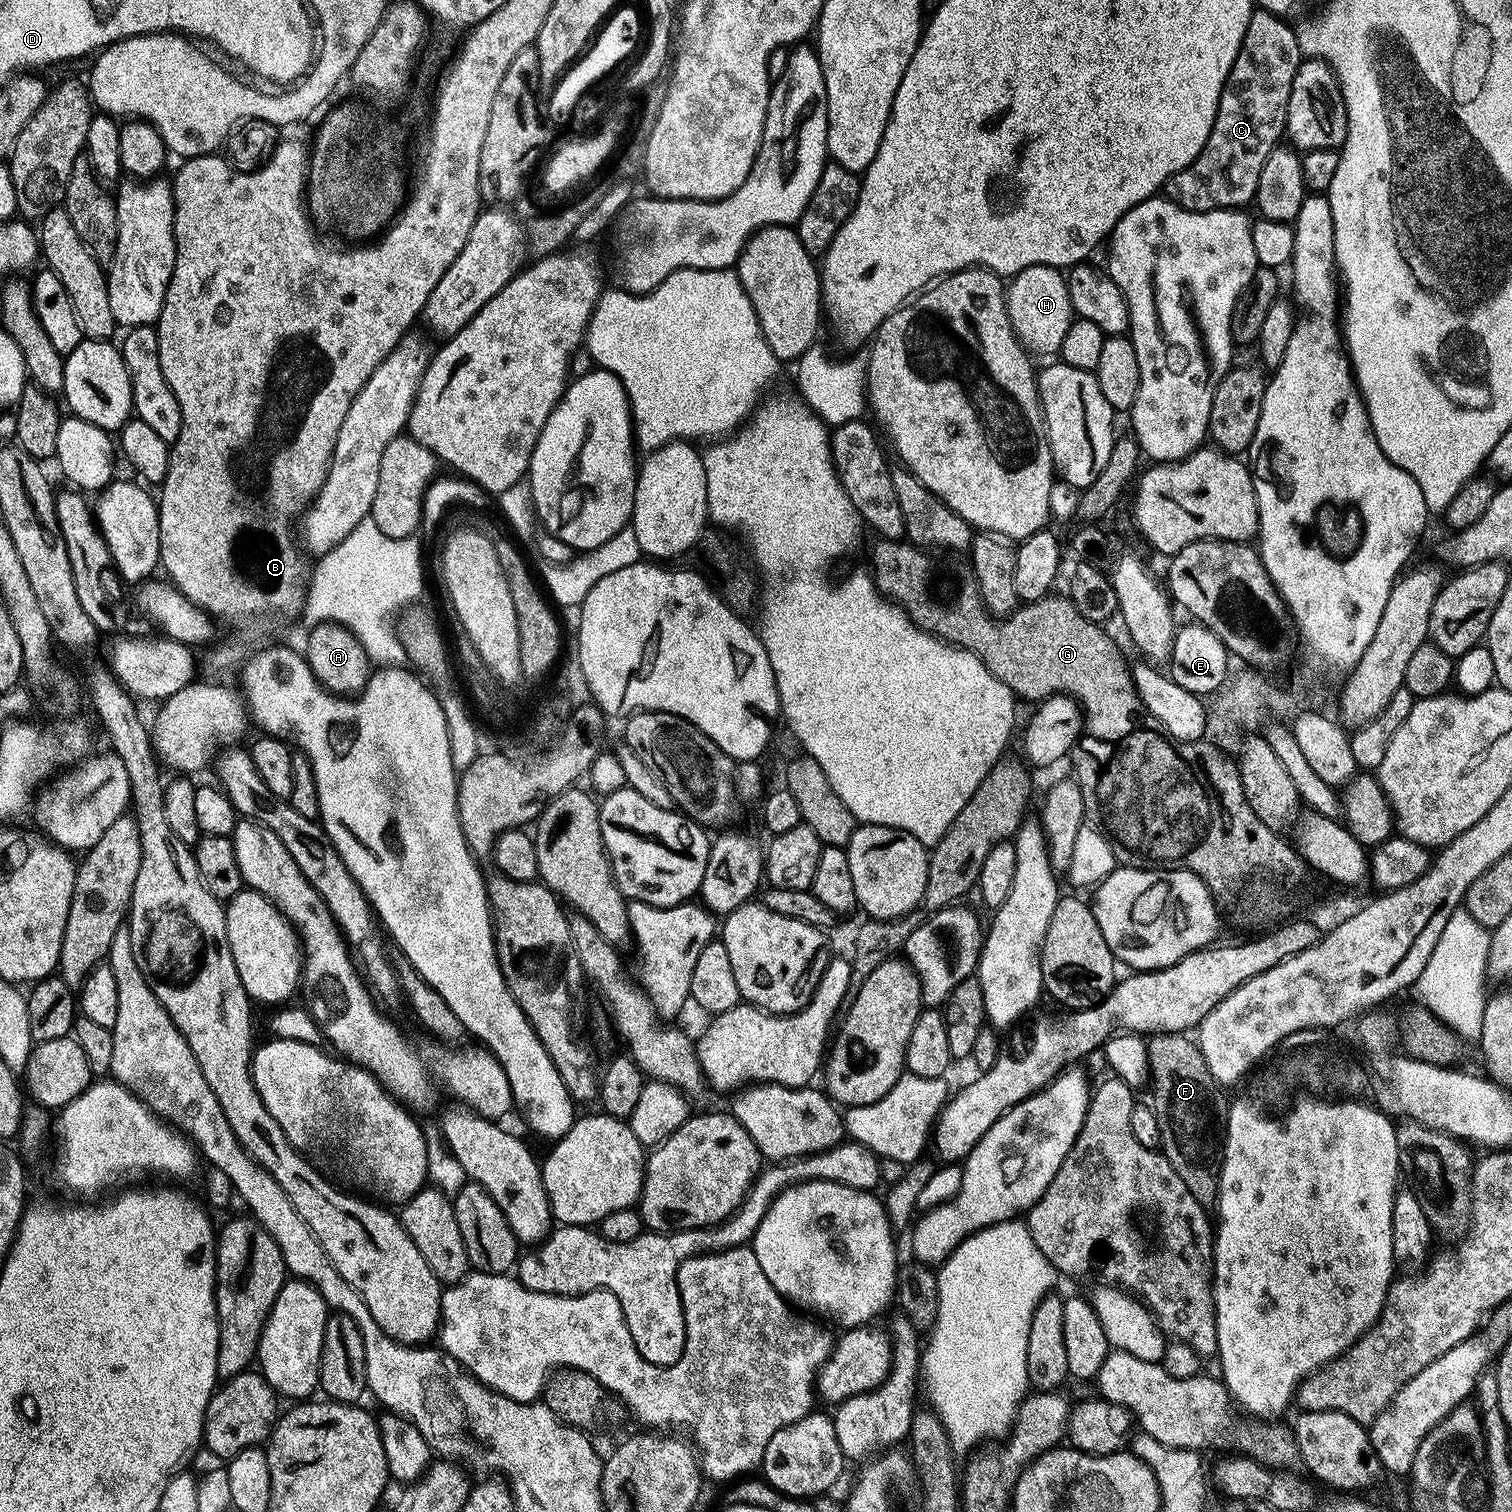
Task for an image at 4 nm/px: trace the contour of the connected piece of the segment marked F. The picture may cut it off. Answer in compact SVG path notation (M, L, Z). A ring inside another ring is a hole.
M1161 1032L1153 1035L1147 1041L1148 1046L1148 1075L1150 1077L1150 1089L1152 1088L1152 1097L1150 1103L1152 1109L1156 1111L1158 1118L1158 1130L1160 1131L1160 1148L1164 1156L1170 1162L1170 1166L1174 1166L1174 1170L1178 1170L1178 1178L1182 1178L1182 1182L1186 1182L1186 1190L1190 1190L1190 1194L1194 1194L1194 1198L1204 1209L1208 1210L1215 1205L1216 1195L1220 1189L1220 1162L1222 1159L1222 1137L1224 1134L1224 1122L1228 1115L1229 1101L1224 1100L1221 1085L1217 1084L1215 1078L1210 1074L1210 1070L1206 1066L1206 1058L1202 1058L1200 1053L1200 1045L1195 1039L1187 1040L1188 1036L1178 1032Z

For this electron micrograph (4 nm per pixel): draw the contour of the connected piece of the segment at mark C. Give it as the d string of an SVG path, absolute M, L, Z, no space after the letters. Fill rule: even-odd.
M1257 7L1246 26L1246 34L1234 58L1234 66L1228 71L1218 102L1214 126L1206 138L1206 146L1202 146L1198 158L1194 158L1190 166L1186 166L1168 179L1167 199L1191 212L1209 212L1215 208L1240 210L1255 201L1262 166L1265 165L1270 152L1281 143L1286 132L1284 123L1290 102L1290 86L1294 86L1294 74L1298 74L1301 59L1302 53L1298 46L1295 27L1285 17L1276 16L1265 8Z

